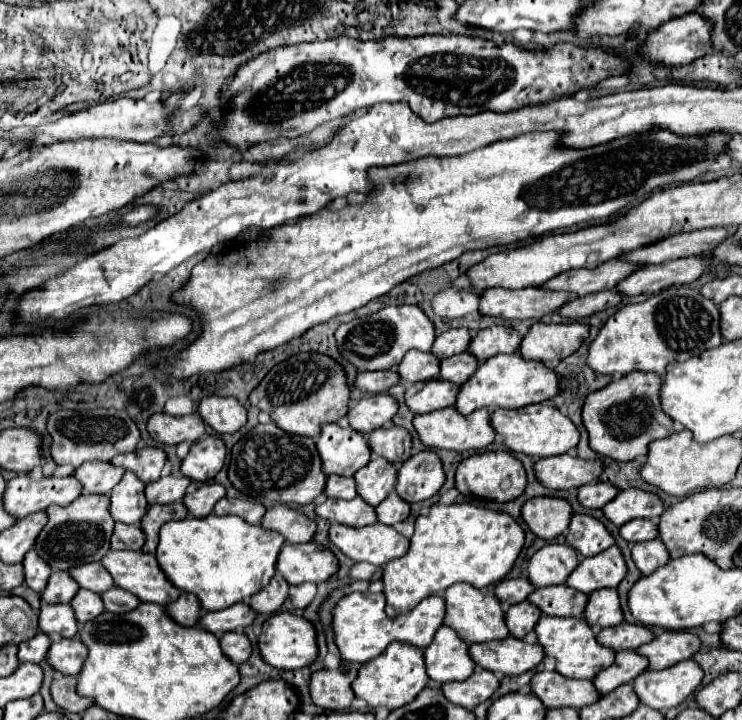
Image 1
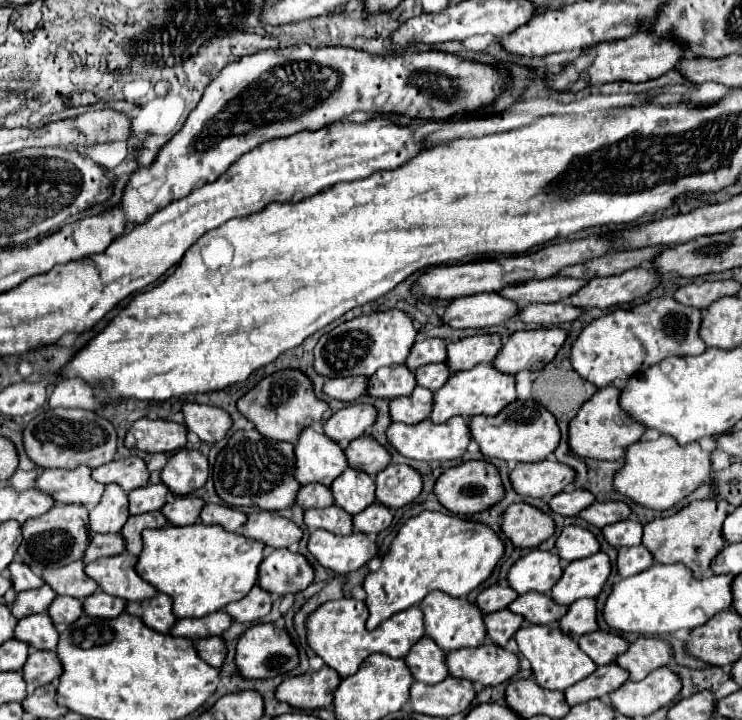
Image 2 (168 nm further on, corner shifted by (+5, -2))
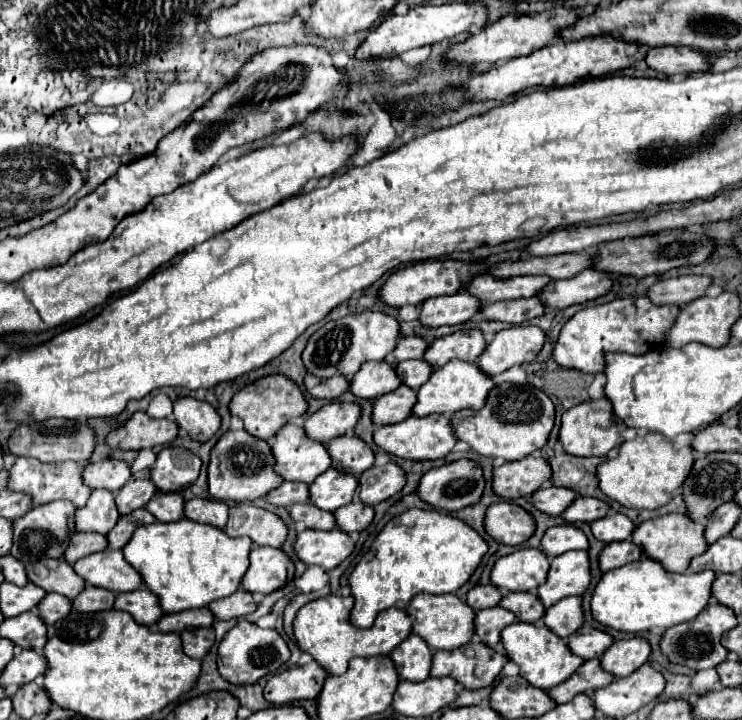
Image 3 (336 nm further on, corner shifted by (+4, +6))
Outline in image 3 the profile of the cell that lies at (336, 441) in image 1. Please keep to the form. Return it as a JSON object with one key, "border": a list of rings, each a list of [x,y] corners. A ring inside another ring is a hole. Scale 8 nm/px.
{"border":[[[288,424],[272,440],[276,456],[276,472],[284,480],[314,482],[332,466],[332,456],[322,442],[314,442],[304,434],[302,426]]]}

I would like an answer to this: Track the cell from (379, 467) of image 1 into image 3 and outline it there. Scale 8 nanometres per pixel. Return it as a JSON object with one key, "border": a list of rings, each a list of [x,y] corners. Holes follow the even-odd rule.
{"border":[[[336,468],[326,470],[310,484],[310,500],[314,506],[334,512],[336,508],[350,504],[358,492],[358,478]]]}

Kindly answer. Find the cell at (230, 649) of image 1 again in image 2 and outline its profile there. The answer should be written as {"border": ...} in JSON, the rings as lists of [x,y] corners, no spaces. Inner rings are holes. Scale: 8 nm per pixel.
{"border":[[[201,638],[195,642],[195,650],[201,660],[205,660],[209,666],[219,668],[225,660],[225,642],[223,638]]]}

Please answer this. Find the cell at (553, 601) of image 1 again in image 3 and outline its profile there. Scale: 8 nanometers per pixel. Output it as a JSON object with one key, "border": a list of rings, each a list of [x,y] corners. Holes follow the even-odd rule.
{"border":[[[510,592],[500,600],[500,606],[514,612],[518,620],[532,622],[532,624],[542,620],[542,616],[546,612],[540,598],[532,592]]]}

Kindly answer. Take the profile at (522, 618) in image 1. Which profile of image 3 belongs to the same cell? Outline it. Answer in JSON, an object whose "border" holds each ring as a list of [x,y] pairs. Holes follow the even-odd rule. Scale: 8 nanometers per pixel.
{"border":[[[500,606],[494,608],[486,608],[486,610],[478,610],[476,612],[476,634],[482,638],[482,642],[486,642],[488,646],[496,646],[500,642],[500,632],[512,624],[516,620],[516,616]]]}

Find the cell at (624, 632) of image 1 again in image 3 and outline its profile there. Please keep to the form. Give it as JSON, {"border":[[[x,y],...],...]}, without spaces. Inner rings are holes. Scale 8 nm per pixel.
{"border":[[[584,624],[580,630],[576,630],[576,634],[568,638],[570,650],[584,660],[600,658],[612,644],[614,644],[614,638],[608,632],[592,628],[588,624]]]}

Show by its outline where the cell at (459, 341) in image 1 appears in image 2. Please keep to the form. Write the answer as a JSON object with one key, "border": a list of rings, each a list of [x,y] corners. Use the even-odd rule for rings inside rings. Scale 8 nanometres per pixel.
{"border":[[[425,338],[425,340],[413,344],[405,364],[409,370],[415,370],[415,368],[425,366],[425,364],[445,362],[445,358],[447,358],[445,342],[441,338]]]}

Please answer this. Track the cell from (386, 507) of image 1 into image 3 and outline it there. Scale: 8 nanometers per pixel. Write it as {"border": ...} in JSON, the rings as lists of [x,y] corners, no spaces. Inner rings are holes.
{"border":[[[354,500],[354,502],[334,510],[334,516],[336,516],[336,522],[338,522],[340,530],[362,532],[374,520],[374,508],[360,502],[360,500]]]}

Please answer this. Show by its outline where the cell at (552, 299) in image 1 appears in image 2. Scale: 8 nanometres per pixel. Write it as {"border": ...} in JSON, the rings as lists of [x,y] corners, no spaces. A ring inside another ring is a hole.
{"border":[[[473,294],[455,298],[445,306],[441,322],[451,328],[489,328],[517,314],[517,304],[499,294]]]}

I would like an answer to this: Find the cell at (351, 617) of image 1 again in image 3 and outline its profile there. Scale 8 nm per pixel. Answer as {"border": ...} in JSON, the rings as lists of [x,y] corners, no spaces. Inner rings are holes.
{"border":[[[324,596],[314,602],[304,604],[294,620],[294,636],[298,640],[300,650],[310,652],[314,660],[328,670],[328,674],[344,674],[348,670],[348,662],[356,656],[380,656],[390,654],[402,640],[406,640],[412,634],[412,620],[408,618],[408,612],[402,608],[388,608],[376,616],[376,622],[372,628],[356,628],[350,622],[350,612],[354,606],[352,596]]]}

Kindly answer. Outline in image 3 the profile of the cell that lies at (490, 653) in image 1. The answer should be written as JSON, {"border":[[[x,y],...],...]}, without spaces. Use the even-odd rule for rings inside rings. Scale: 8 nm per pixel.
{"border":[[[472,640],[456,650],[434,652],[430,676],[452,676],[464,688],[476,690],[494,684],[506,662],[508,656],[480,640]]]}

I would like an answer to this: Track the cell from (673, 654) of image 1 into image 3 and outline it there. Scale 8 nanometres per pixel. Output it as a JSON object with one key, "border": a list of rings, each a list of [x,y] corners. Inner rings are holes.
{"border":[[[636,636],[630,640],[614,642],[614,646],[608,648],[608,652],[602,654],[600,660],[604,670],[620,678],[638,670],[650,658],[650,652],[652,652],[650,642],[642,636]]]}

